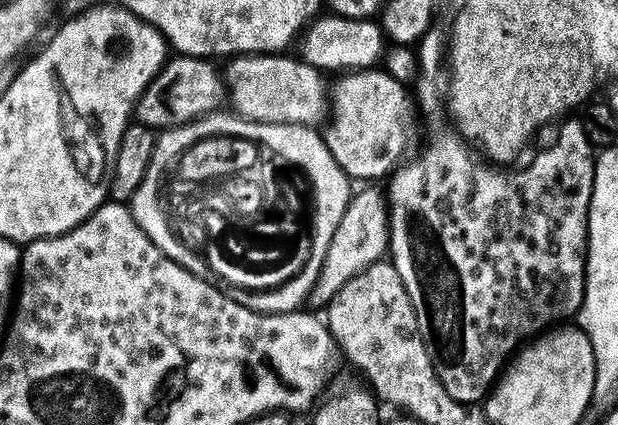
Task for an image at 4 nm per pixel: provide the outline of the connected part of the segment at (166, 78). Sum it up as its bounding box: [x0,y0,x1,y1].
[135,55,223,130]

